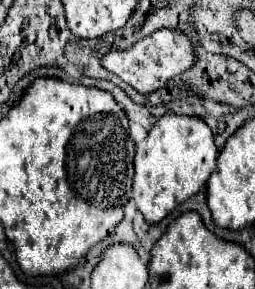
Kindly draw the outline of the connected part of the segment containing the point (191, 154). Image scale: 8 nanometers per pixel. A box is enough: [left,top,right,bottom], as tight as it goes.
[132,112,218,224]

